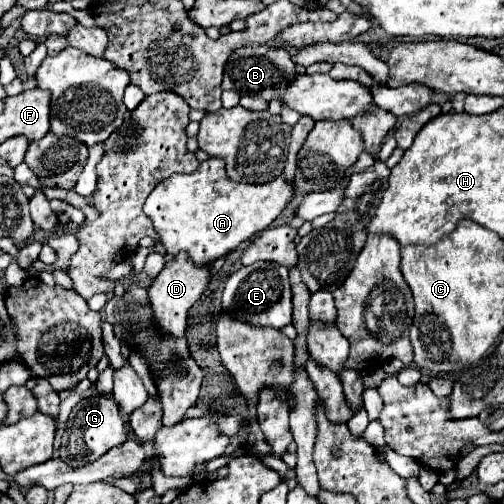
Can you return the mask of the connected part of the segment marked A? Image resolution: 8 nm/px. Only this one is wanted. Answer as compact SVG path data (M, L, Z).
M210 158L202 162L198 170L192 174L174 174L166 182L160 182L146 198L144 214L152 220L154 230L158 232L160 244L164 246L168 258L174 258L180 252L184 252L194 264L208 266L214 260L224 258L226 254L244 246L256 232L266 230L270 222L278 218L278 214L284 210L284 206L290 202L292 196L294 196L292 184L288 184L282 176L268 184L238 184L226 176L224 162L220 158Z

